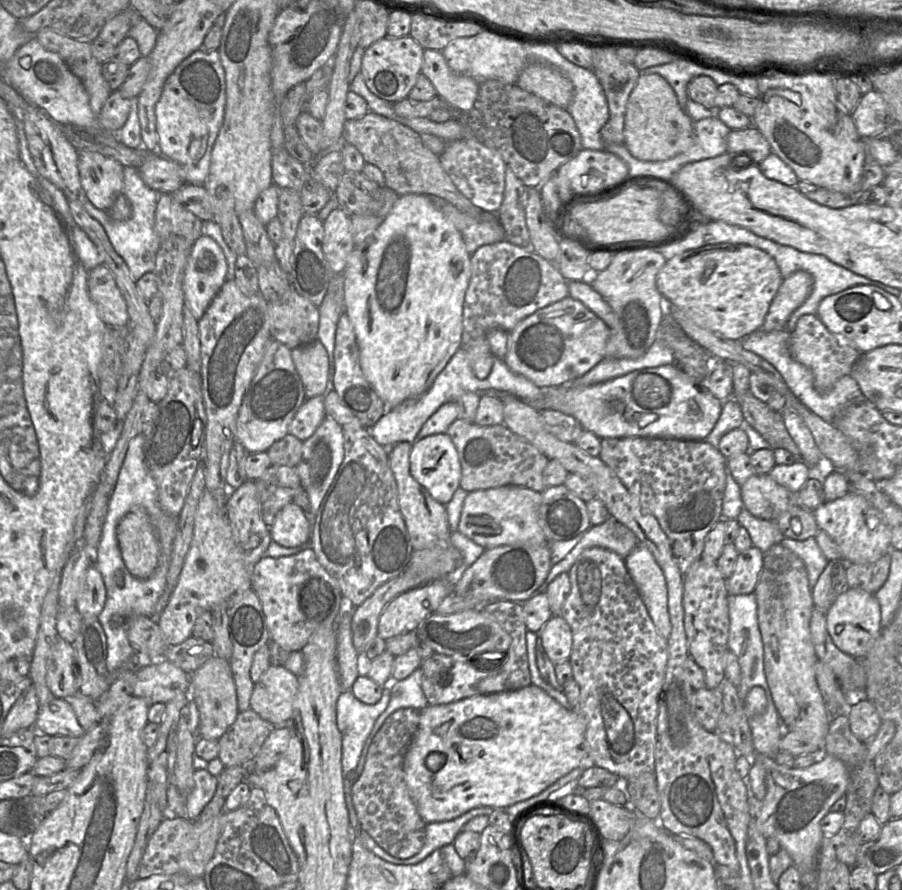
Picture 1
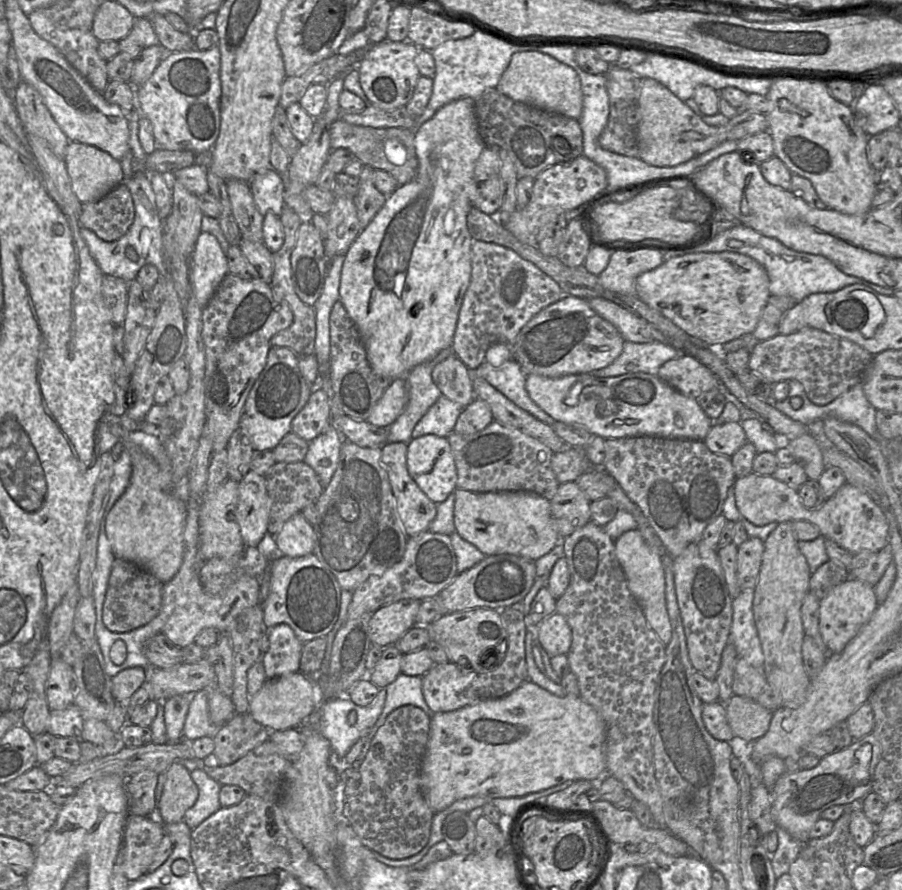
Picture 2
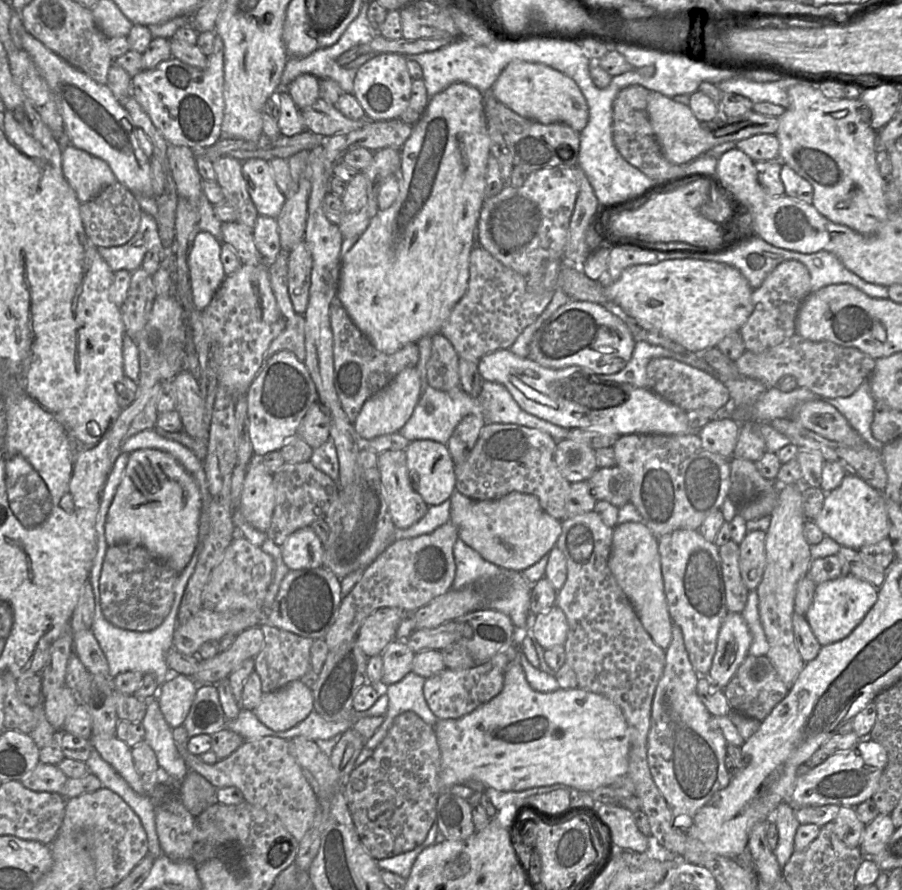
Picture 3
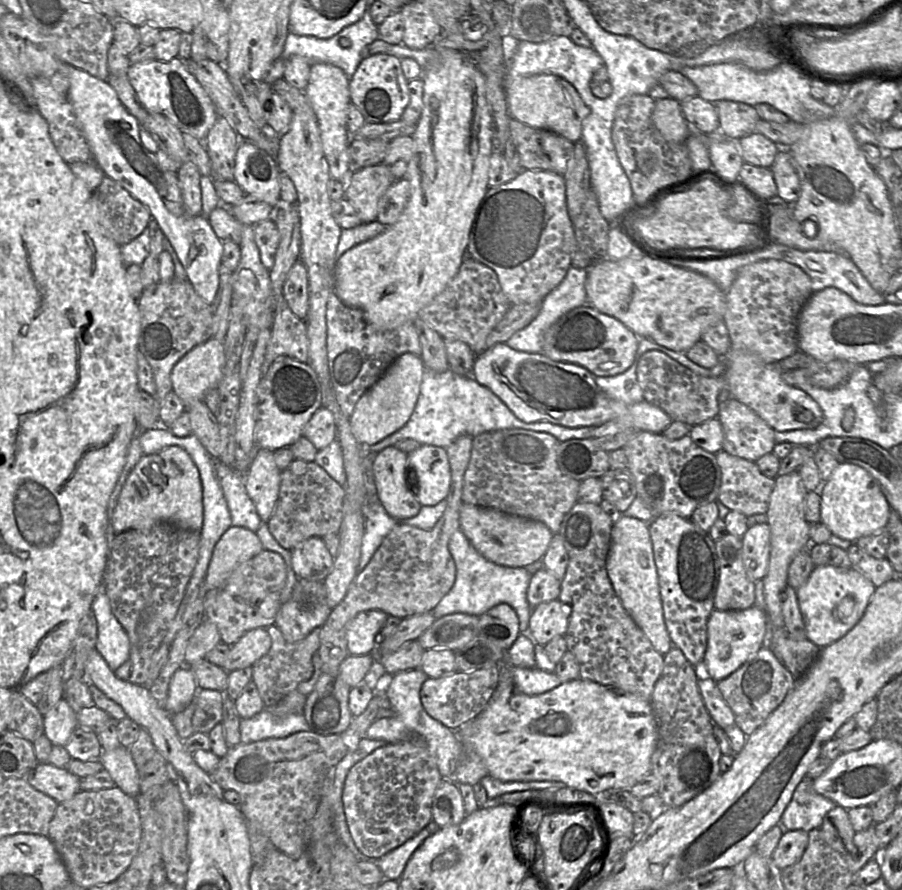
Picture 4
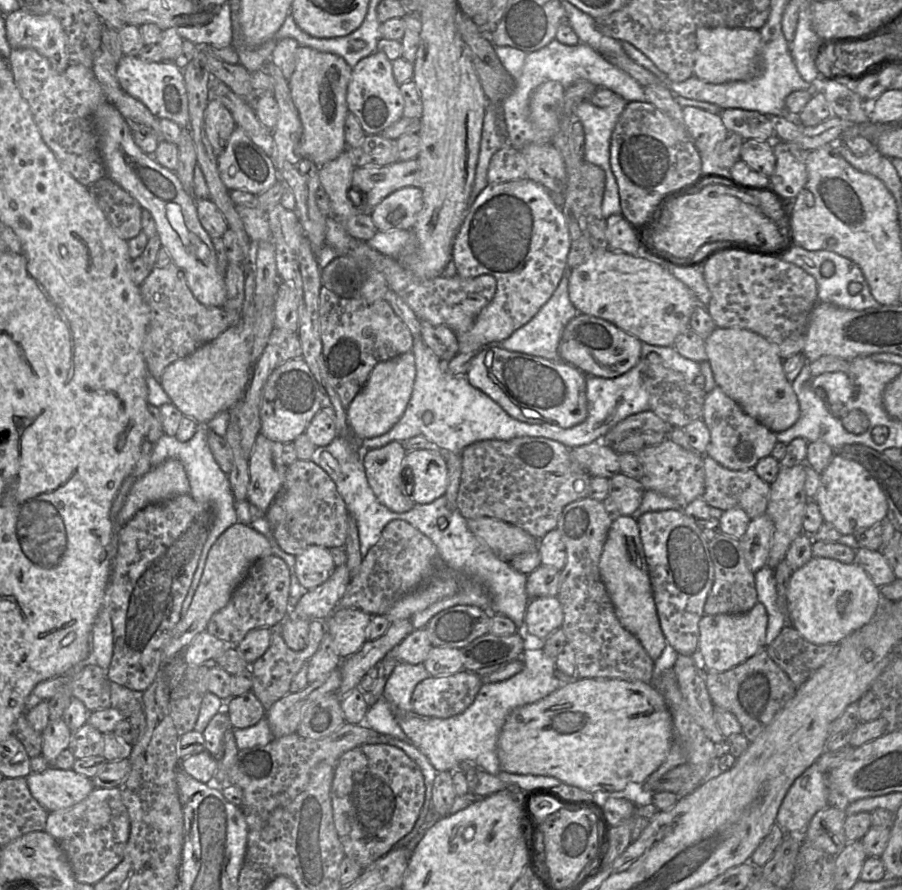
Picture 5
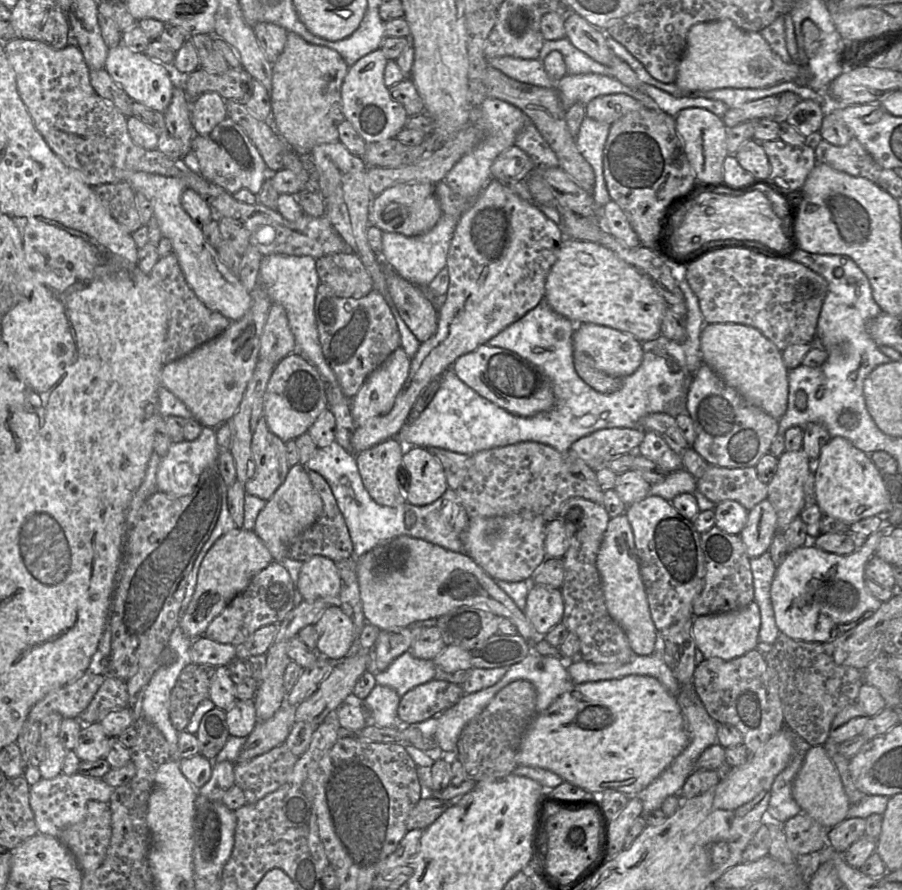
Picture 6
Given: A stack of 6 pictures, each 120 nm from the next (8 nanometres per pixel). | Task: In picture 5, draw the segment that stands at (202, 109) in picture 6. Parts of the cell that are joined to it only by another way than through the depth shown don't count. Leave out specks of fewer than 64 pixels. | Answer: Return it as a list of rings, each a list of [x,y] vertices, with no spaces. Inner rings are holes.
[[[211,98],[205,111],[205,131],[214,153],[218,156],[226,147],[236,123],[222,102]]]

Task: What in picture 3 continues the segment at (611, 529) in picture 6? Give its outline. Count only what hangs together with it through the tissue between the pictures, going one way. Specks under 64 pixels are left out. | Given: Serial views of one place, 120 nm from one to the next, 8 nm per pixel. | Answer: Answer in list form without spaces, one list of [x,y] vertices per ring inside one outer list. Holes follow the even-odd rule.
[[[626,522],[615,526],[608,566],[644,629],[656,645],[666,650],[671,643],[673,622],[664,591],[658,538],[643,522]]]

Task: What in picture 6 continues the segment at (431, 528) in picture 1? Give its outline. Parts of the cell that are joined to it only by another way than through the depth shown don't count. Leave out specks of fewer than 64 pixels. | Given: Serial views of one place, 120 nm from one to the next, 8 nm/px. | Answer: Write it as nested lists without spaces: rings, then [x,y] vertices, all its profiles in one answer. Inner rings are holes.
[[[389,438],[355,456],[362,482],[376,503],[396,507],[406,502],[399,478],[403,446],[398,438]]]

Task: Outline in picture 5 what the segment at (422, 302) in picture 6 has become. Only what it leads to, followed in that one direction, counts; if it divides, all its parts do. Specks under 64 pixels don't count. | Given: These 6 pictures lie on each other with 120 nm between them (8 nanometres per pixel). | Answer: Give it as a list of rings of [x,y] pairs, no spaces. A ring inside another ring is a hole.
[[[421,321],[420,336],[442,361],[450,361],[459,353],[457,335],[445,325]]]

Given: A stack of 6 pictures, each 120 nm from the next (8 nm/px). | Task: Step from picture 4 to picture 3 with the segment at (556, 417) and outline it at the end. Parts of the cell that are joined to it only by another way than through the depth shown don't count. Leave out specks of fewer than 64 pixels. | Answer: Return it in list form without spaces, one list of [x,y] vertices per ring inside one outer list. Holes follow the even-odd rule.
[[[499,349],[484,355],[477,362],[481,377],[504,385],[518,405],[529,414],[567,429],[584,428],[615,436],[627,434],[684,435],[697,434],[687,419],[687,412],[662,399],[648,388],[638,388],[628,383],[600,380],[594,372],[578,366],[561,369],[544,367],[528,357],[519,357],[510,349]]]

